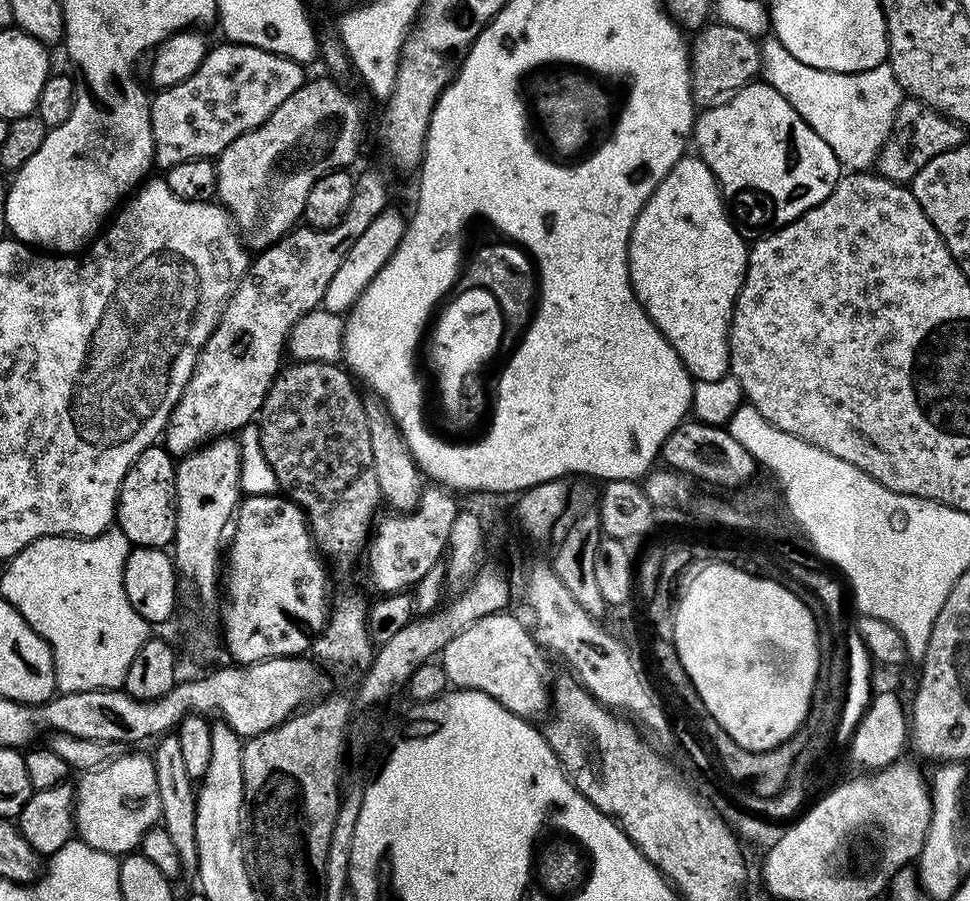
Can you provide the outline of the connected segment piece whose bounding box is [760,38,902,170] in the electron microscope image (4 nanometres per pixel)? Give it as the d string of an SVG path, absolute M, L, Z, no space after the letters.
M768 38L760 44L760 59L762 61L762 76L767 84L774 86L794 110L807 124L834 150L838 162L848 170L868 170L876 163L876 155L882 150L886 138L892 129L896 111L900 108L902 89L900 83L894 78L894 70L887 62L879 64L865 72L831 72L818 70L814 66L806 66L806 62L798 62L790 50L786 50L783 39Z

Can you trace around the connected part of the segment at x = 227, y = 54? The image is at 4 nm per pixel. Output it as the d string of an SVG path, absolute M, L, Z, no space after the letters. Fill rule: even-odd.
M220 42L220 45L209 47L206 58L190 78L178 82L178 86L159 89L152 100L152 113L148 120L152 141L154 142L154 164L158 169L167 170L194 158L215 158L220 155L234 138L262 126L286 98L294 94L306 83L305 65L294 62L282 54L262 50L258 46Z

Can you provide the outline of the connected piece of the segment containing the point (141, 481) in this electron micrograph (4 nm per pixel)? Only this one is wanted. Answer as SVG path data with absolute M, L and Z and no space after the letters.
M163 446L142 450L126 470L116 499L115 527L126 534L129 545L138 548L167 549L176 539L176 465L171 452Z

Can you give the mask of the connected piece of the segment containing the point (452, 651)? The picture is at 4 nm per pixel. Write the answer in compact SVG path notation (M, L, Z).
M505 610L478 618L462 634L454 634L439 653L438 662L444 667L449 685L488 694L516 716L543 717L550 708L550 680L544 677L545 657L525 621L510 613Z

